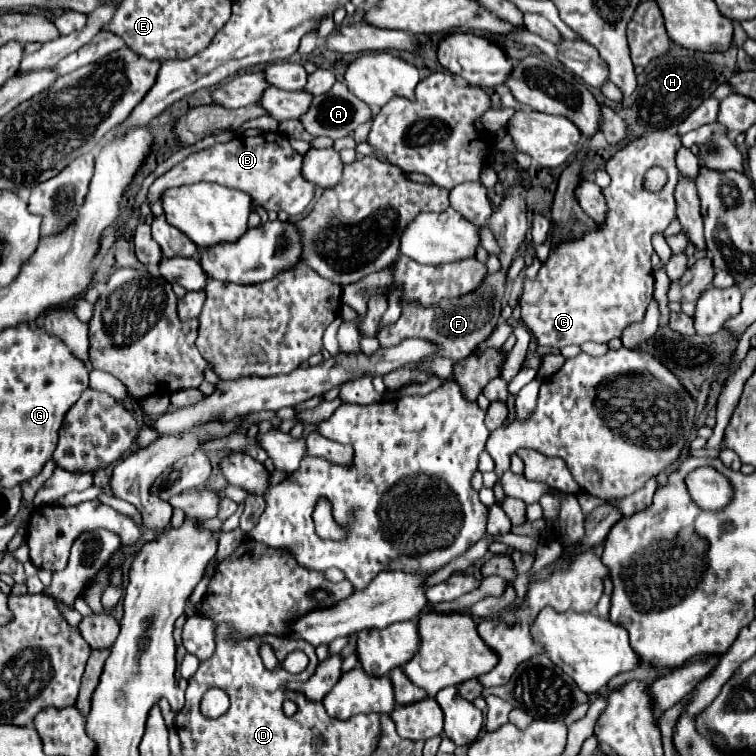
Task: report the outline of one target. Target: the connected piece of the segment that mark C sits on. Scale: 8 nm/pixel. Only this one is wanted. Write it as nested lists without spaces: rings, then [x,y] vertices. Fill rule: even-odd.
[[[671,129],[663,131],[649,131],[639,139],[631,139],[625,147],[621,147],[613,159],[607,161],[605,169],[611,175],[611,185],[605,187],[601,193],[607,201],[607,215],[605,223],[589,229],[579,239],[559,241],[555,249],[551,249],[549,259],[541,263],[541,269],[535,279],[523,281],[523,291],[519,297],[521,319],[529,333],[537,339],[539,345],[551,349],[563,349],[567,345],[583,345],[585,341],[595,343],[609,343],[613,337],[621,337],[623,329],[629,323],[643,321],[649,303],[653,301],[653,267],[651,255],[653,245],[651,237],[655,233],[663,233],[667,225],[675,217],[675,185],[677,185],[677,167],[675,167],[675,153],[681,147],[681,139],[671,133]],[[651,167],[661,167],[667,173],[667,183],[661,191],[649,191],[643,187],[645,173]]]

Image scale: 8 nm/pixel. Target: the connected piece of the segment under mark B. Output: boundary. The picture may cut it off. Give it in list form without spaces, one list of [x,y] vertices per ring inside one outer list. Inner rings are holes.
[[[283,133],[237,137],[225,145],[217,143],[201,153],[195,153],[179,165],[175,165],[165,175],[157,177],[155,183],[149,187],[149,199],[151,203],[155,203],[165,189],[171,189],[171,185],[175,187],[191,185],[197,181],[209,181],[249,193],[251,199],[263,205],[267,211],[287,211],[289,215],[299,215],[309,205],[315,191],[315,185],[305,181],[305,177],[301,175],[301,161],[303,157],[297,151],[293,151],[289,139]]]

